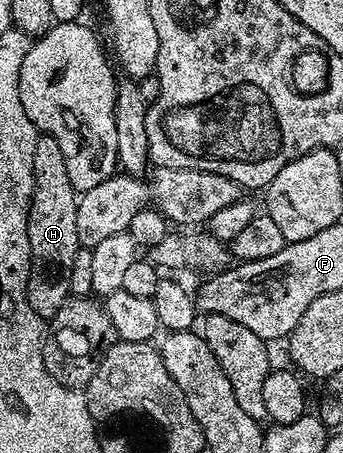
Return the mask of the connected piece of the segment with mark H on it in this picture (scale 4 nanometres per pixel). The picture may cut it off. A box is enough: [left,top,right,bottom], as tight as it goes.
[27,135,81,322]

